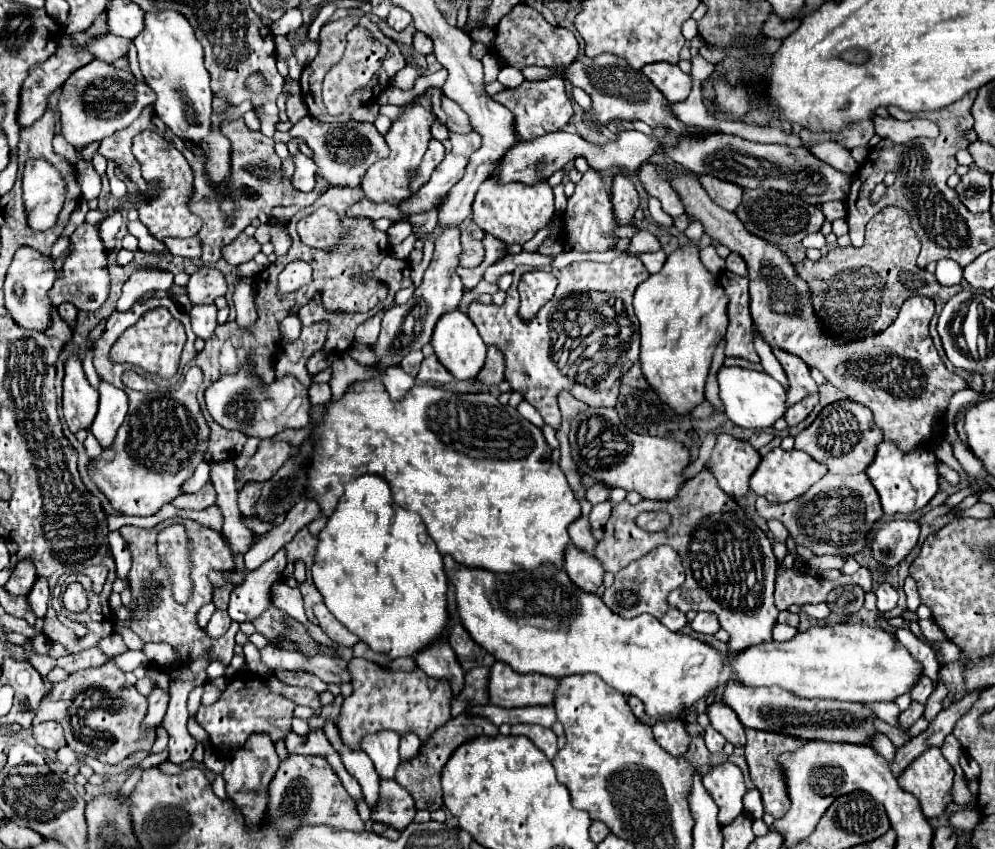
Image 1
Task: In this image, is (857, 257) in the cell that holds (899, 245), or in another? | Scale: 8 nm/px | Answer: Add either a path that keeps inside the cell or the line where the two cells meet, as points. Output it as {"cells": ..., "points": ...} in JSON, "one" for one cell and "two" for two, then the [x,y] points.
{"cells":"one","points":[[877,263]]}

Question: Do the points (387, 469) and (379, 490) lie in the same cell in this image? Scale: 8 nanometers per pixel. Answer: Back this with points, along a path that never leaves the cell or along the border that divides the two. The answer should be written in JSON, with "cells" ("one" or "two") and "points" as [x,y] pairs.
{"cells":"two","points":[[341,499],[345,486],[351,480],[372,474],[381,476],[383,480],[389,483],[395,504],[413,512]]}

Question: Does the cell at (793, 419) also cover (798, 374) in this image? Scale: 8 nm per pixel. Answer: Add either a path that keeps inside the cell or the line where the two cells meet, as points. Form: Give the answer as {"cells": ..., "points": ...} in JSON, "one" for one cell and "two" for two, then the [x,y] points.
{"cells":"two","points":[[788,407],[792,406],[793,404],[796,404],[797,402],[801,402],[801,400],[804,400],[806,397],[810,397],[813,394],[819,395]]}

